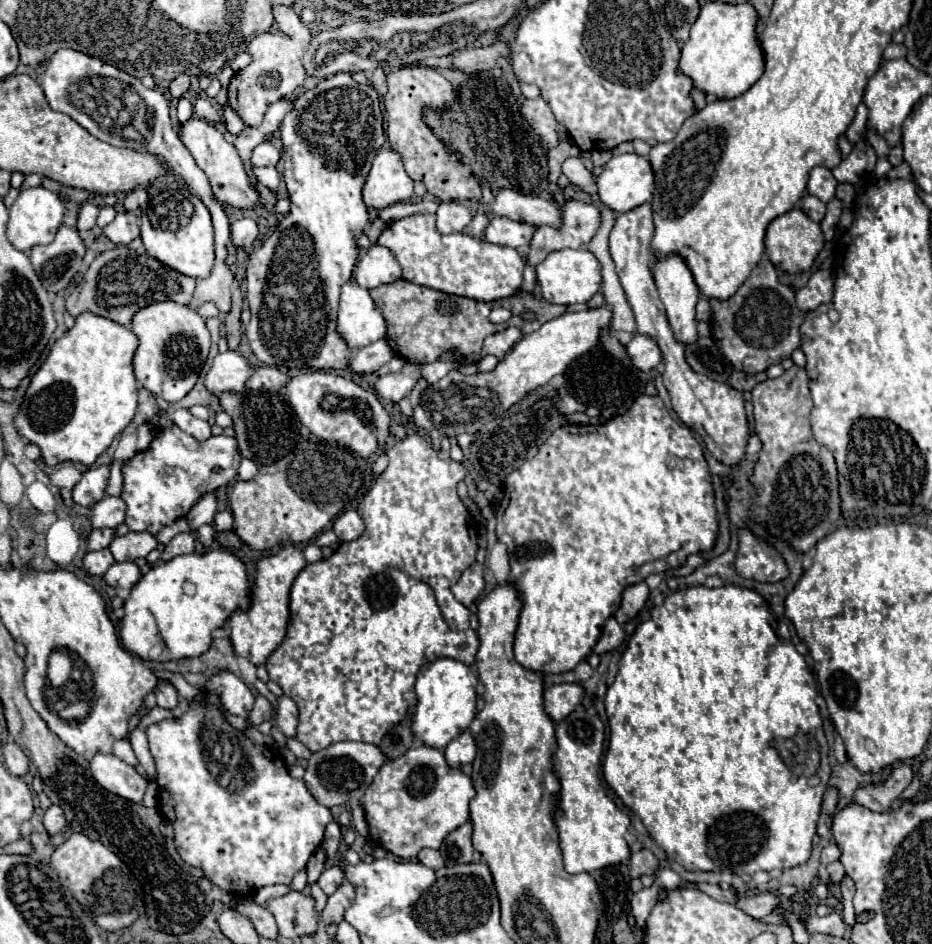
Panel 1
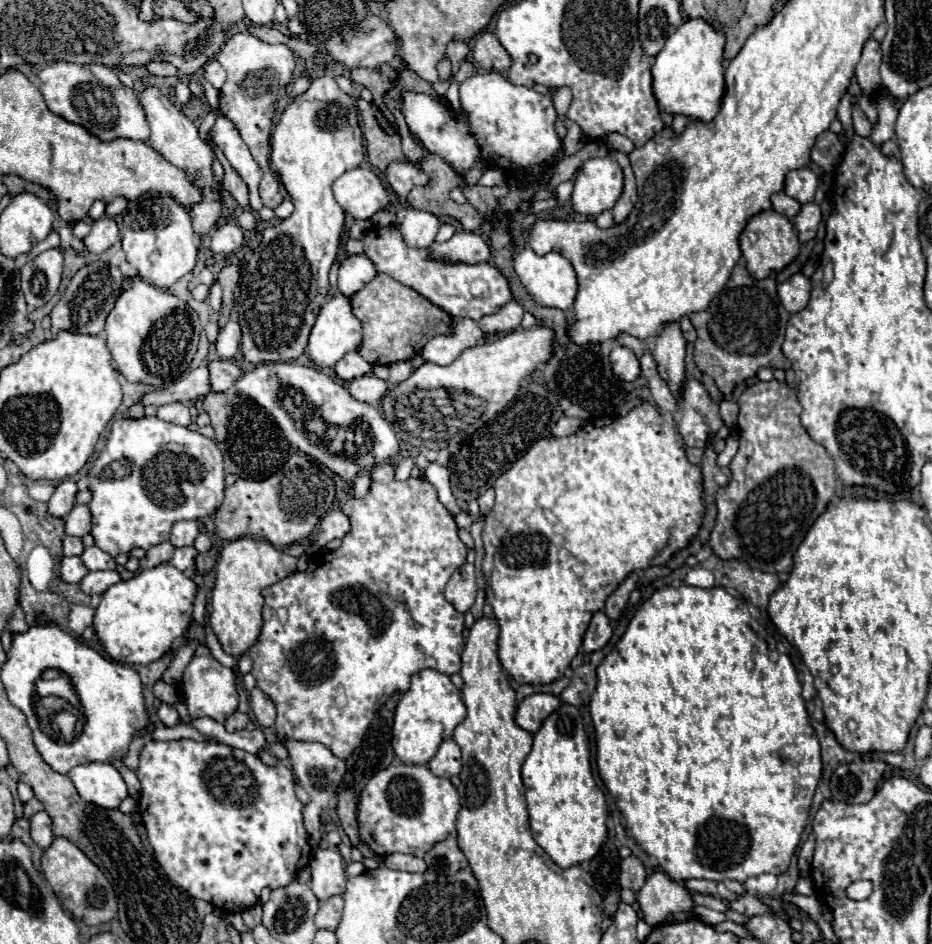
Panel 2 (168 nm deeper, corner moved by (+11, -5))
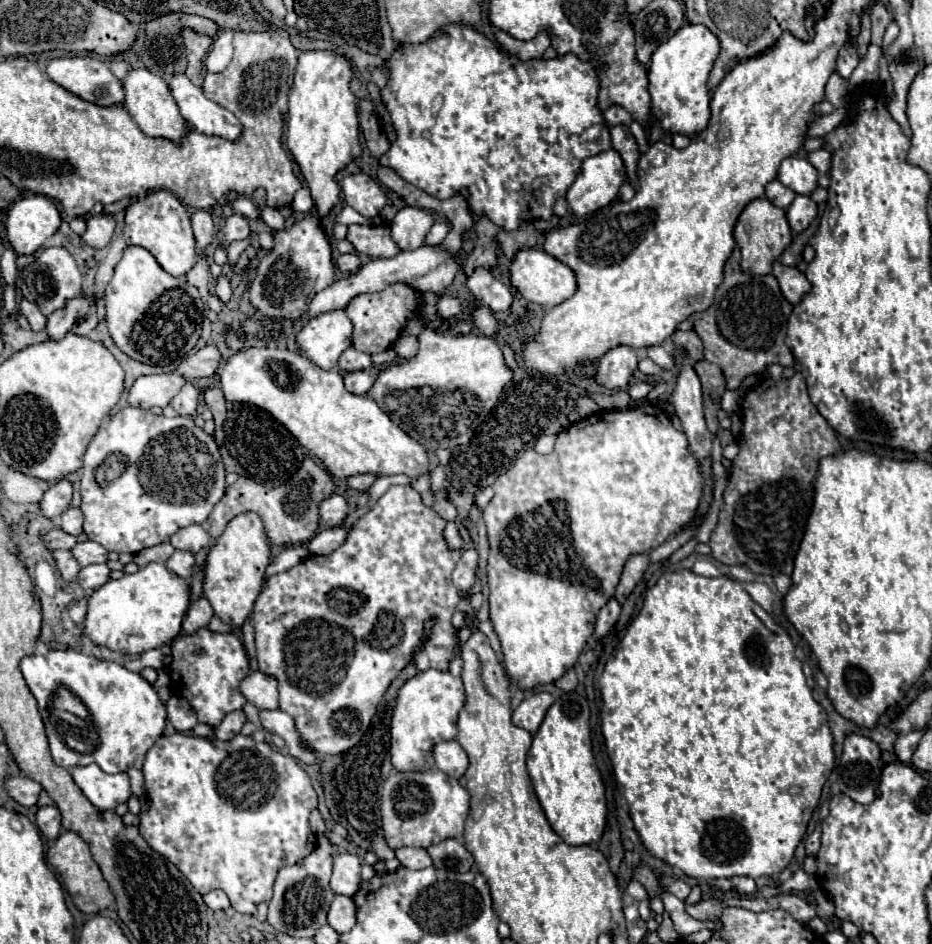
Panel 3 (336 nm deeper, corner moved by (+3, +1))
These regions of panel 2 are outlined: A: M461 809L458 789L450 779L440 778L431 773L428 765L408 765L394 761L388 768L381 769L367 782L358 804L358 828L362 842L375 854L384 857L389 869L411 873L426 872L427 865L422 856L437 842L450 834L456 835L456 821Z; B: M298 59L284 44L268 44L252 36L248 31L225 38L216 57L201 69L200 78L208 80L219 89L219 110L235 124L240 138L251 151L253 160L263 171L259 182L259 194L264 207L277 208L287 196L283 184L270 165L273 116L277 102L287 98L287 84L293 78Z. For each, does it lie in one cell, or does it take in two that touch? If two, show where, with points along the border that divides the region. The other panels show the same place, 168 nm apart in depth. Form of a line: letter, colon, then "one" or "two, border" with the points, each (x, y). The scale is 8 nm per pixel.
A: two, border (384, 857), (395, 852), (412, 853), (421, 857)
B: two, border (215, 57), (225, 71), (224, 82), (219, 89)

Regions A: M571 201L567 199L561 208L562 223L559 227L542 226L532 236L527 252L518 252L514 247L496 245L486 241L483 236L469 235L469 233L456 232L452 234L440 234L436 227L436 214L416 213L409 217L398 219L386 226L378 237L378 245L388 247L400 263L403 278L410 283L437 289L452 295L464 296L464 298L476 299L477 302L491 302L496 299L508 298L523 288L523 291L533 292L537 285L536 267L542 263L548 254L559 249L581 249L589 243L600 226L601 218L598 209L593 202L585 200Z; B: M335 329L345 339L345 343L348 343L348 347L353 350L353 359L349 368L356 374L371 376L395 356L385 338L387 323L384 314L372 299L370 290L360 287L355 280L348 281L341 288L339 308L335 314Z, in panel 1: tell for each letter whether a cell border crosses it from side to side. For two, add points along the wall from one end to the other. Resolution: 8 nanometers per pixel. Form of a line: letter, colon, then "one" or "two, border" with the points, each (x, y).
A: two, border (524, 253), (524, 266), (521, 269), (521, 287)
B: two, border (385, 338), (380, 338), (353, 350)

